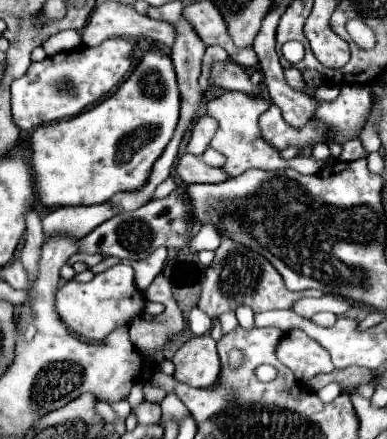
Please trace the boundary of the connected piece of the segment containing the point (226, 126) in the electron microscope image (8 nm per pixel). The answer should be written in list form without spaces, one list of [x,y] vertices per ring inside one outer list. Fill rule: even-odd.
[[[228,91],[220,99],[208,101],[208,115],[212,115],[218,121],[218,131],[216,131],[210,147],[226,157],[222,171],[226,171],[228,177],[238,177],[248,169],[272,171],[272,169],[282,169],[282,167],[292,167],[292,169],[308,175],[308,173],[316,173],[318,169],[322,169],[324,165],[330,163],[330,161],[314,161],[312,157],[294,157],[294,159],[286,161],[286,159],[280,157],[280,153],[276,149],[266,145],[262,141],[262,135],[260,135],[260,129],[258,129],[258,117],[268,107],[270,107],[268,99],[260,96],[242,95],[242,92],[239,91]]]

